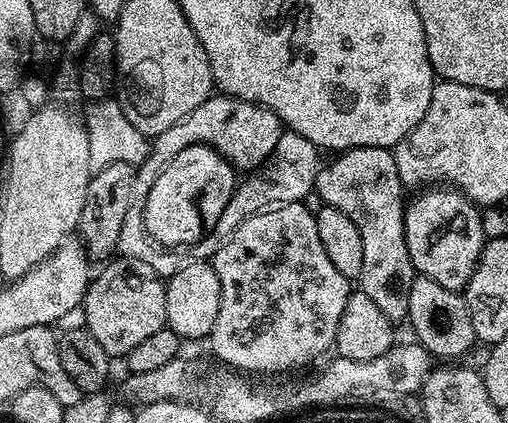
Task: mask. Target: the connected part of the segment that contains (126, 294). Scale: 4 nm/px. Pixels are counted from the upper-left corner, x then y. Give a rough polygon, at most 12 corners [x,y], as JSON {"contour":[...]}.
{"contour":[[122,261],[92,277],[85,329],[112,359],[167,326],[167,287]]}

